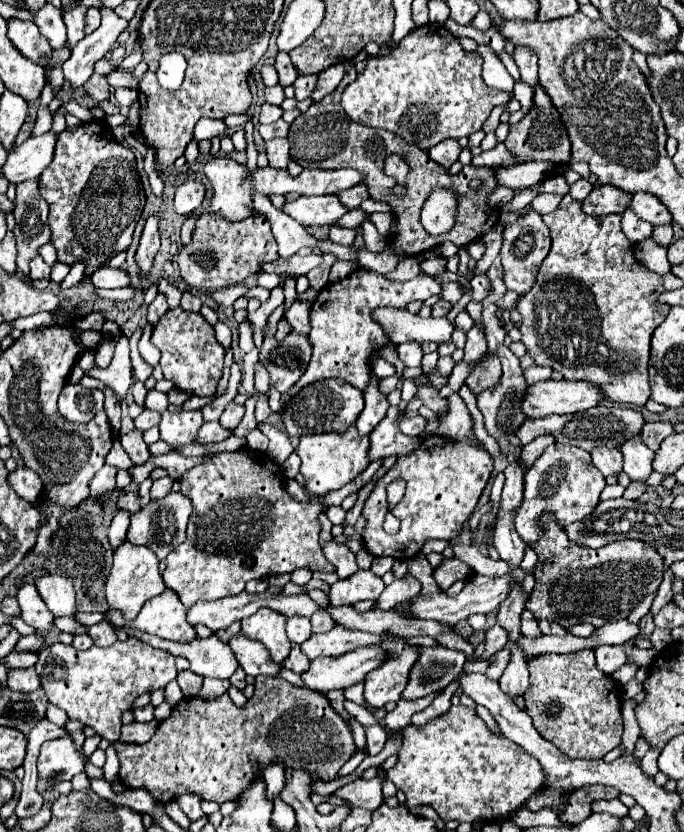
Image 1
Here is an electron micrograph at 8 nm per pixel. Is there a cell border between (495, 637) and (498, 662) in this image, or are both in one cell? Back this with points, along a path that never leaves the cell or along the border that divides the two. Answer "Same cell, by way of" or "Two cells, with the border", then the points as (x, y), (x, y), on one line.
Two cells, with the border (489, 661), (490, 658), (494, 656), (494, 654), (497, 654), (500, 650), (502, 650), (502, 648), (507, 647)

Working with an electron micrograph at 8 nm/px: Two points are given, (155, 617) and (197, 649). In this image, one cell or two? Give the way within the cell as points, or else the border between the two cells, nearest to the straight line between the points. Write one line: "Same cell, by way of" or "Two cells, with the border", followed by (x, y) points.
Two cells, with the border (131, 624), (138, 630), (177, 643), (188, 643), (196, 638)

